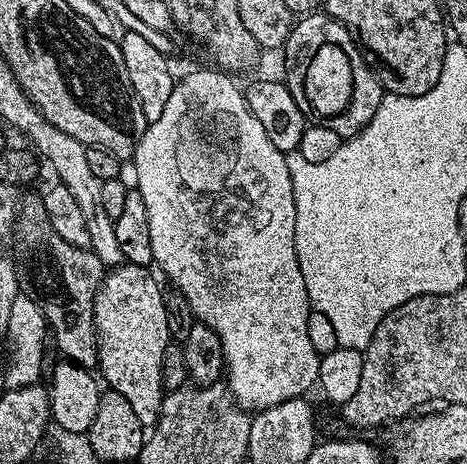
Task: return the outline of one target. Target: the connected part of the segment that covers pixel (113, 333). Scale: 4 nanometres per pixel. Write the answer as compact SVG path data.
M133 263L113 266L105 274L94 297L96 362L103 382L122 393L145 429L156 425L166 394L162 381L162 353L170 341L164 291L148 267Z

